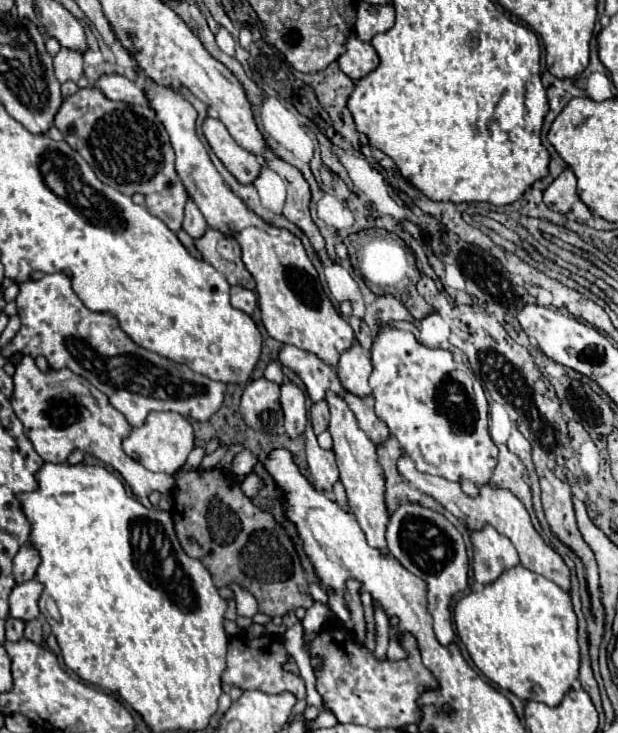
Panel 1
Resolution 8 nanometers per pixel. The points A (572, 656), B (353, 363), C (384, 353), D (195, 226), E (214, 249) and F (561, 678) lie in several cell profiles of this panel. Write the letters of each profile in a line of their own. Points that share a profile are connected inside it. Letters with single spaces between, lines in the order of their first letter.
A F
B
C
D
E

